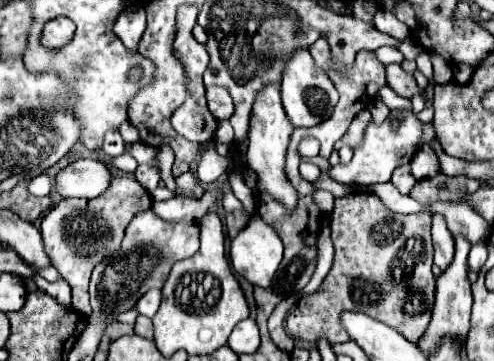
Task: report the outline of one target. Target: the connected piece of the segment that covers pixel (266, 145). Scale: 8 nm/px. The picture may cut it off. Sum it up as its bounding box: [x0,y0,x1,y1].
[246,82,298,210]

